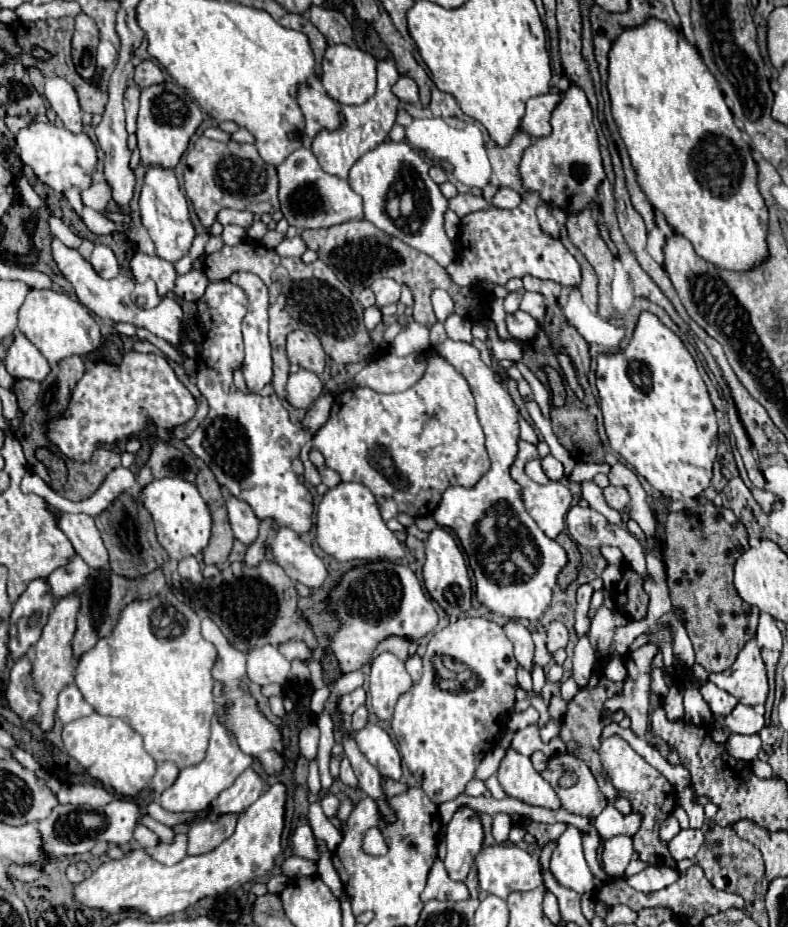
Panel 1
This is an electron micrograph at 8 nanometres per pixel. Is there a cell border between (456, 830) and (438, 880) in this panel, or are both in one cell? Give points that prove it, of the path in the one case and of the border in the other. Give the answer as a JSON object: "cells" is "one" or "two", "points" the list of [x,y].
{"cells":"two","points":[[443,860],[446,870],[448,871],[448,876],[450,876],[452,880],[465,882]]}

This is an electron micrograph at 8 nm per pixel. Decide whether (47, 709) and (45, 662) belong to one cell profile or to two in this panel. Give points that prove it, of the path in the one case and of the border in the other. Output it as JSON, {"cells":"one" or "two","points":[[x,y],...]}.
{"cells":"one","points":[[48,686]]}

